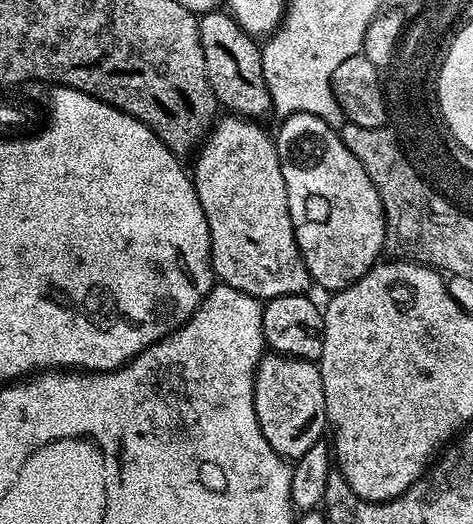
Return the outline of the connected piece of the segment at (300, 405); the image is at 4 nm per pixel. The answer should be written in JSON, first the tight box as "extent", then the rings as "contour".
{"extent":[255,352,327,461],"contour":[[[269,352],[261,356],[255,373],[255,415],[259,426],[266,437],[267,443],[278,456],[287,461],[295,461],[306,453],[316,441],[321,440],[323,431],[327,428],[327,409],[325,407],[325,387],[319,366],[312,361],[302,360],[298,357],[286,357]]]}

